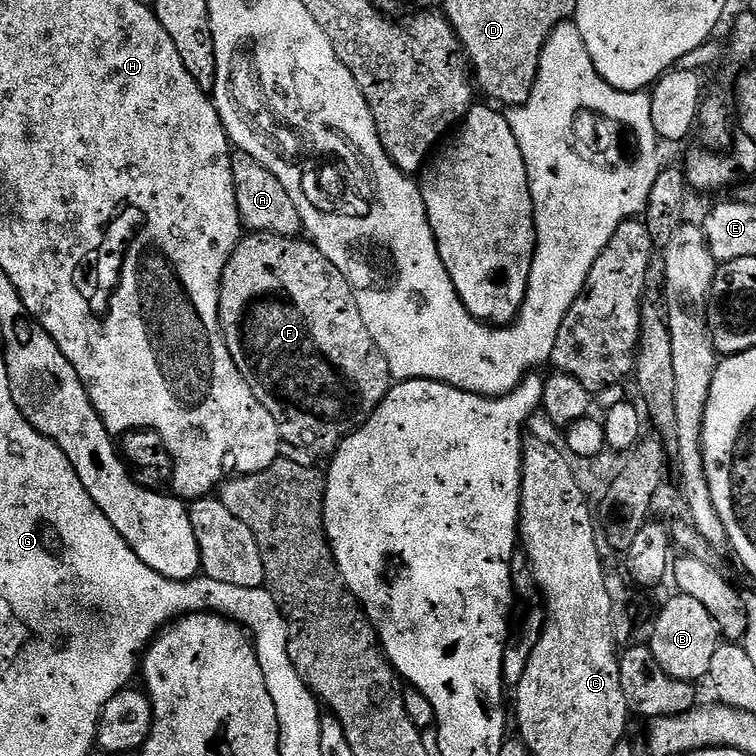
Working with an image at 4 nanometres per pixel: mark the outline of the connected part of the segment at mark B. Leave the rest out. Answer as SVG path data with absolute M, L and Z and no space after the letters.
M672 594L661 606L660 613L652 624L650 647L656 666L664 670L670 678L699 682L698 680L703 681L707 677L710 658L714 658L714 650L721 640L714 618L710 618L702 602L689 596Z

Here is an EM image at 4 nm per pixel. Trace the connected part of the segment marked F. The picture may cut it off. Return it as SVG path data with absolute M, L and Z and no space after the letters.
M273 232L245 235L236 245L220 274L220 333L234 358L234 366L246 378L254 398L270 410L280 427L285 445L327 457L336 451L349 432L360 427L386 398L394 383L390 366L382 358L382 350L366 330L356 305L350 282L342 278L342 270L304 238L279 236Z

